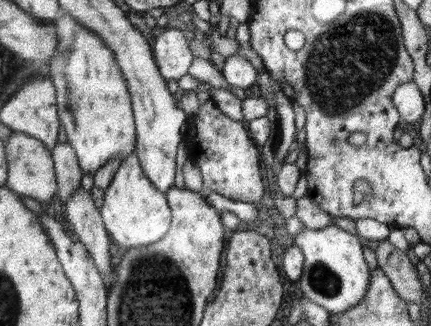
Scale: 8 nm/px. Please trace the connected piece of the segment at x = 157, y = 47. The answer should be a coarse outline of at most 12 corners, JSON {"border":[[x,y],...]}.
{"border":[[165,28],[152,50],[160,74],[178,81],[194,56],[182,30]]}

